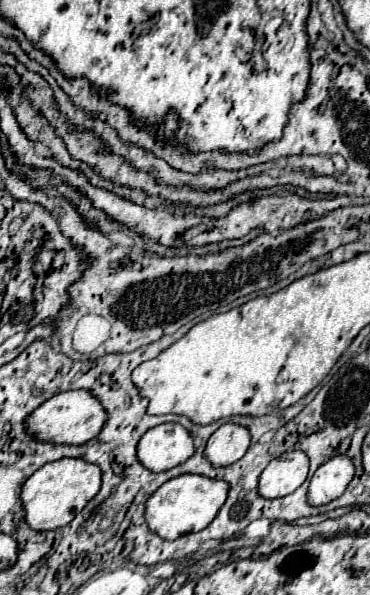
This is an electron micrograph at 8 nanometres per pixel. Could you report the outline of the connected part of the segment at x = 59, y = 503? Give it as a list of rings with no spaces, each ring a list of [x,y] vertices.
[[[62,458],[62,460],[56,460],[56,462],[50,462],[50,464],[44,464],[40,470],[36,470],[24,484],[22,484],[22,506],[24,506],[24,520],[28,522],[28,526],[32,530],[56,530],[56,528],[62,528],[66,526],[68,522],[74,520],[74,516],[98,494],[100,490],[100,480],[102,472],[96,464],[90,464],[90,462],[84,462],[82,458]]]

